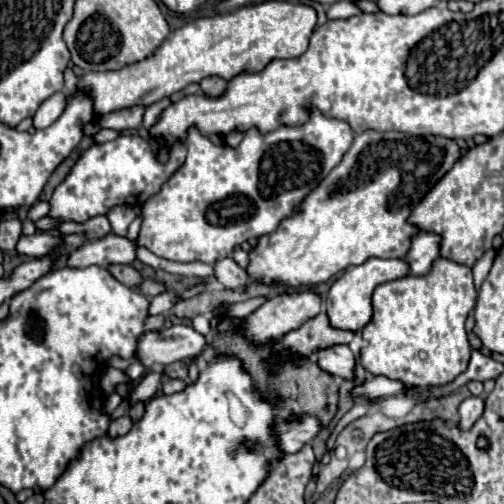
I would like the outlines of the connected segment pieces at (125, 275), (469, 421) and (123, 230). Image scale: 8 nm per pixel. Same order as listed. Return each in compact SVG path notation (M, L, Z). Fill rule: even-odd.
M114 264L114 266L110 266L108 270L110 270L110 274L112 274L116 280L120 280L120 282L122 282L124 286L128 286L128 288L138 288L140 282L142 282L140 272L134 270L134 268L128 266L128 264Z
M470 396L460 404L460 422L458 426L464 430L470 430L472 424L484 414L484 398Z
M116 206L116 208L110 208L106 218L110 220L112 224L112 232L116 236L124 236L128 234L128 226L130 222L140 214L140 208L138 206Z

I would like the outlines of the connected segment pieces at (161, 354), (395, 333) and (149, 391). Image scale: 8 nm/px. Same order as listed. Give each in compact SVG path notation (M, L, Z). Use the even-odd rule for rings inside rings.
M172 326L162 332L148 332L140 338L136 356L150 368L152 364L172 364L178 360L192 360L208 350L208 340L192 326Z
M438 258L432 266L432 272L426 276L408 274L404 278L384 282L374 290L372 306L374 316L362 330L364 346L360 350L362 366L378 376L388 376L392 380L402 380L410 386L444 386L452 382L470 360L470 342L466 336L466 318L476 304L476 290L472 284L472 270L468 266L456 264L446 258Z
M160 372L146 374L142 378L142 382L134 386L134 392L128 396L130 402L134 404L134 402L146 402L146 400L150 400L156 394L156 390L160 388L160 384L162 384L162 374Z

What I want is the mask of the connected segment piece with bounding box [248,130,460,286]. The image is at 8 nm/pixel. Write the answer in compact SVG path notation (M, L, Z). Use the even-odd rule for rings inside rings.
M366 130L354 136L350 150L342 162L320 182L316 190L300 204L300 214L280 222L278 230L258 240L250 252L250 278L260 278L266 284L278 282L288 286L314 286L326 282L348 266L358 266L368 258L404 258L410 250L412 236L418 232L408 222L412 208L434 188L434 184L460 160L460 146L452 138L444 136L412 136L402 132L376 132Z

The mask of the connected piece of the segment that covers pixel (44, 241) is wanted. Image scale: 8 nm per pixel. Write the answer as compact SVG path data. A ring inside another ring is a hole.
M36 232L34 236L22 236L16 250L20 254L32 256L32 258L40 258L46 254L52 254L54 248L58 248L62 244L62 236L54 236L54 234L46 234L46 232Z

